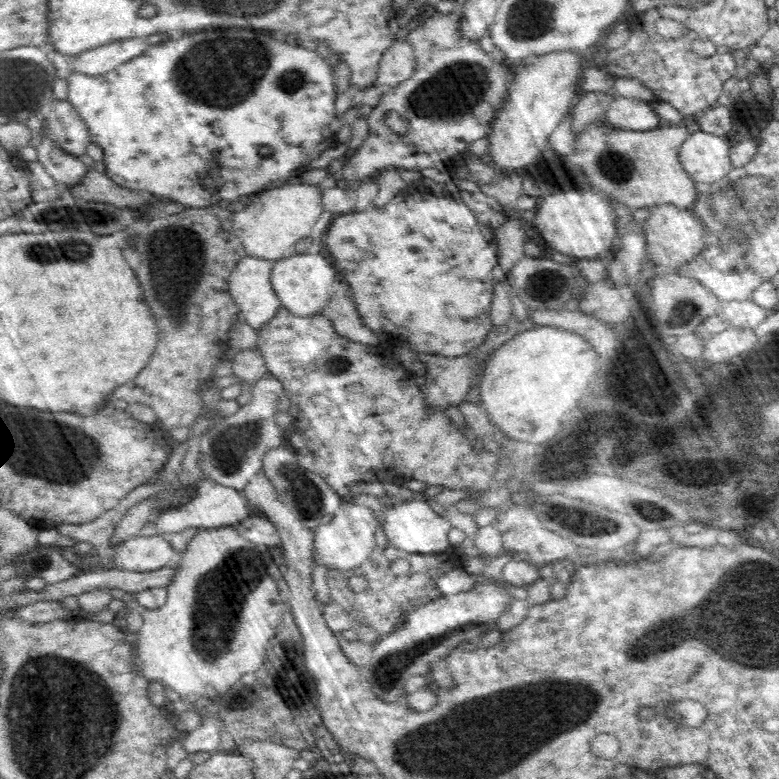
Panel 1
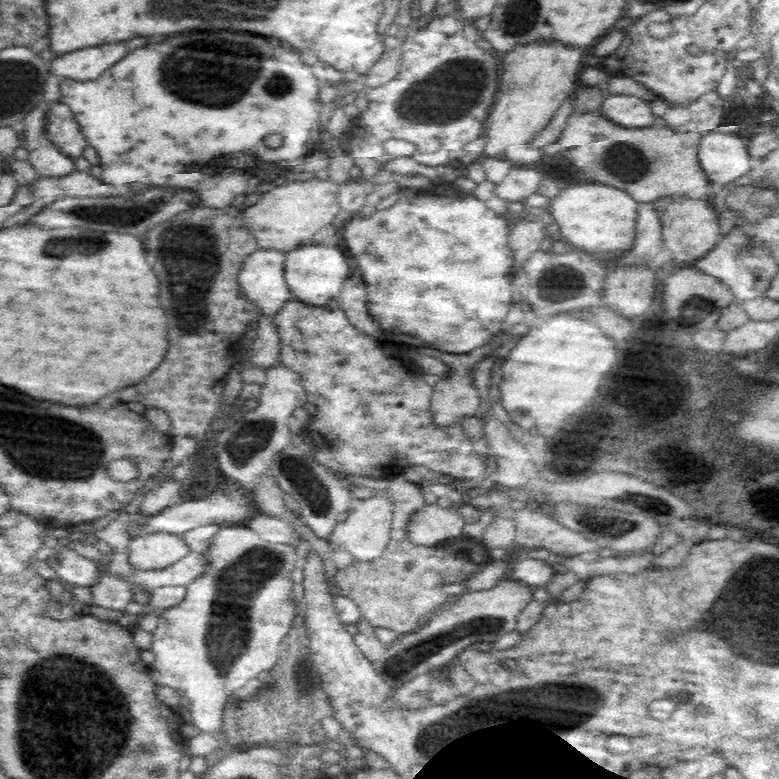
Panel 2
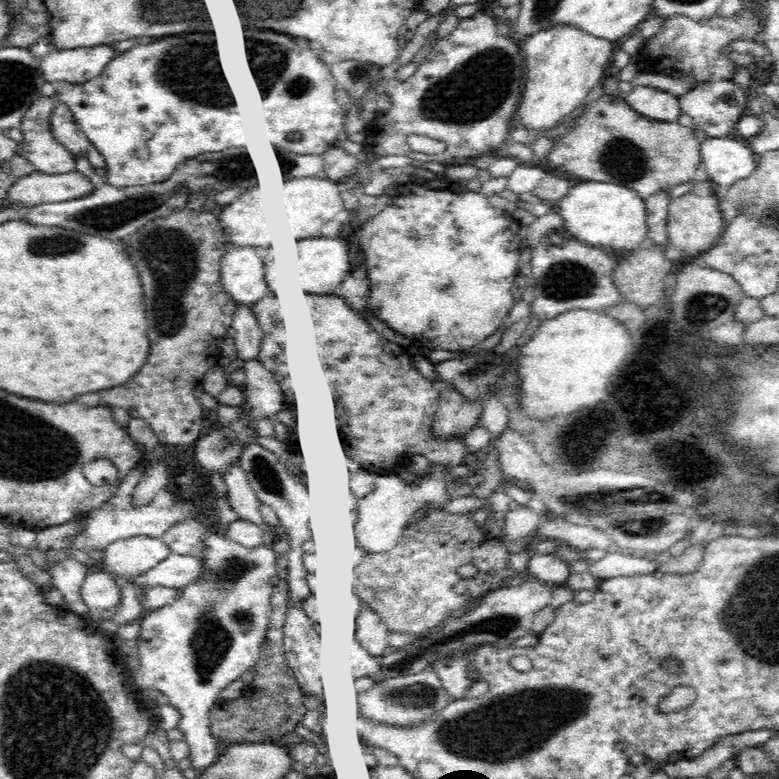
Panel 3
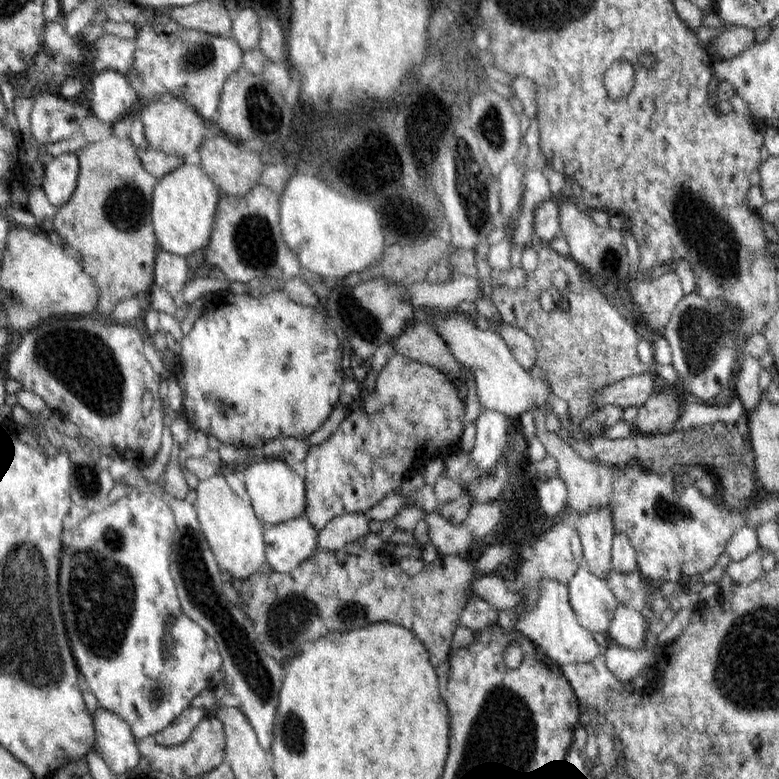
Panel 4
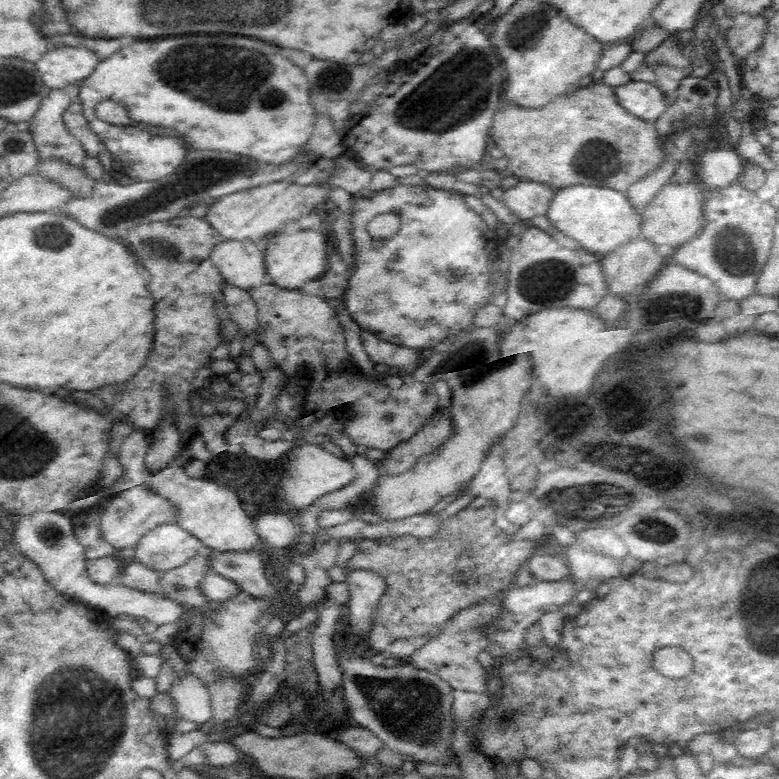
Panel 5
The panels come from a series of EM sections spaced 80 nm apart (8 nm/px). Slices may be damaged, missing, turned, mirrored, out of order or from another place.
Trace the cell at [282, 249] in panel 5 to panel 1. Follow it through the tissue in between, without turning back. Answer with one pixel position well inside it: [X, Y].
[304, 283]

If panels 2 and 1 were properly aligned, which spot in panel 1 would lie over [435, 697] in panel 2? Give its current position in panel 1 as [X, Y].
[424, 699]

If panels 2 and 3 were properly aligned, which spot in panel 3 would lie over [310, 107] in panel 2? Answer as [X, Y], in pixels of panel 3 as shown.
[331, 103]

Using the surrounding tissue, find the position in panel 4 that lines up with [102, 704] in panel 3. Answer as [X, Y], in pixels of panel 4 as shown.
[745, 615]

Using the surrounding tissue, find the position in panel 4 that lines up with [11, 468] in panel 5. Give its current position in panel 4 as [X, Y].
[522, 736]

